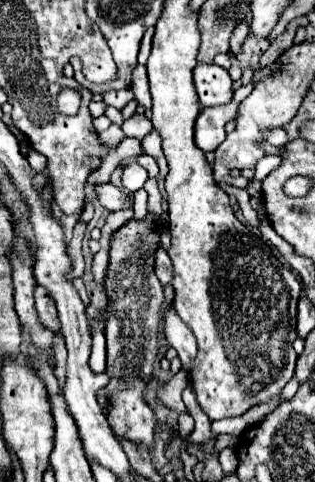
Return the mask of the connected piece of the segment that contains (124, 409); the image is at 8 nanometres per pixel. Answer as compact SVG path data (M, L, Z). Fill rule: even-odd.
M152 217L144 221L130 221L120 227L112 237L110 267L106 273L108 293L108 319L106 319L106 343L108 343L108 369L110 383L106 385L110 395L110 411L106 415L114 435L126 437L134 443L154 445L156 419L152 409L144 403L142 391L152 375L152 365L158 353L158 323L160 305L164 301L164 289L158 277L154 277L154 251L158 247L160 233L154 229Z

